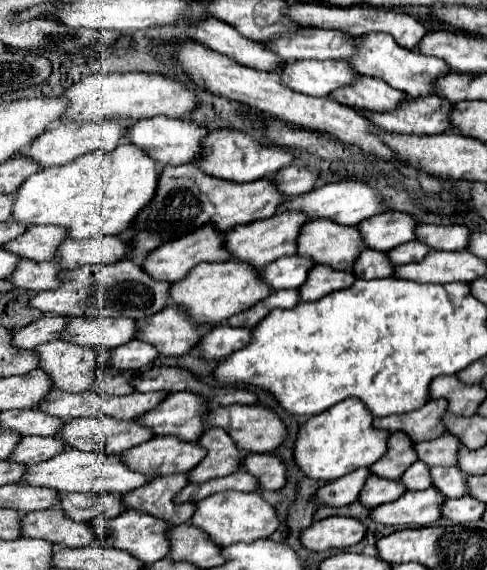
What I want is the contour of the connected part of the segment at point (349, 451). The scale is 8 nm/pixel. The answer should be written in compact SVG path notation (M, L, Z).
M346 398L346 402L334 404L322 414L310 416L298 430L294 442L294 462L304 476L318 482L332 482L344 474L350 474L362 466L372 466L386 452L386 430L372 428L372 414L358 402L358 398Z

